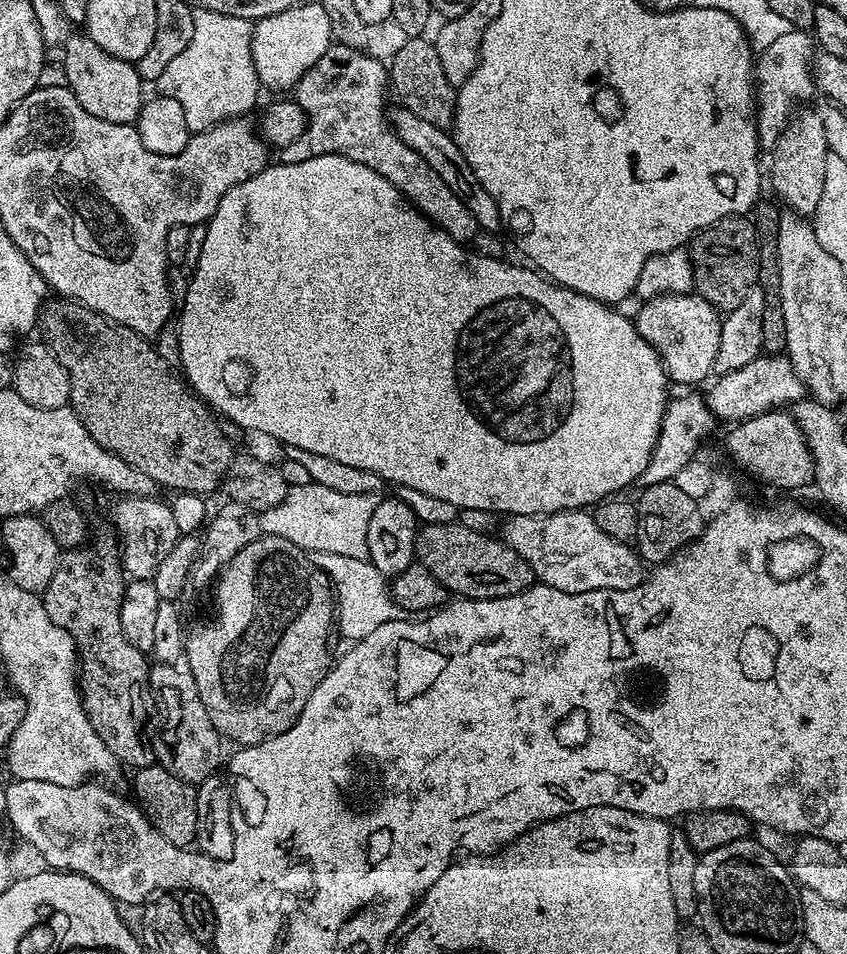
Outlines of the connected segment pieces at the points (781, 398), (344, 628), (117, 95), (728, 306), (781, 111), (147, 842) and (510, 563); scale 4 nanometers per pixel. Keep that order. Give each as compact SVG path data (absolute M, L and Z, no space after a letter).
M784 354L758 355L754 358L754 362L746 362L742 370L719 373L711 384L712 389L706 392L708 409L720 422L748 420L752 416L760 416L781 406L795 405L796 401L803 400L806 396L804 383L798 378L791 360Z
M326 551L312 552L309 556L311 561L332 580L336 626L339 632L341 630L349 639L348 641L361 640L386 622L401 619L402 609L392 599L385 576L369 560L327 554Z
M69 33L62 45L62 64L66 86L78 99L79 105L92 117L115 124L131 124L136 121L144 101L144 82L137 74L135 65L124 59L106 54L87 34Z
M747 215L727 216L696 233L690 241L692 265L694 266L694 292L709 300L721 313L728 313L746 298L752 288L757 287L758 266L760 265L760 247L756 241L756 227Z
M793 30L790 34L782 34L782 38L776 39L771 46L766 46L759 53L754 64L754 95L756 97L756 134L760 137L761 149L771 149L776 143L784 125L790 119L790 113L793 111L792 103L799 96L813 91L813 59L814 40L804 30Z
M13 779L12 785L4 792L4 808L8 811L8 820L12 823L12 828L25 840L28 844L33 844L36 847L36 852L45 860L47 867L52 870L59 870L62 872L77 872L80 876L90 878L94 883L100 887L101 890L113 900L119 902L121 905L132 904L136 900L136 860L144 860L144 888L148 894L172 894L177 890L190 889L190 862L194 856L188 848L179 848L174 846L174 842L166 842L166 838L162 838L162 834L158 834L158 830L146 819L143 812L131 799L123 800L116 792L111 792L108 787L100 782L85 782L82 784L75 784L74 786L54 786L54 782L38 782L37 780L18 780Z
M460 523L425 524L416 533L415 559L438 578L442 587L465 600L489 600L529 588L534 577L522 554L514 554L503 539L483 536Z

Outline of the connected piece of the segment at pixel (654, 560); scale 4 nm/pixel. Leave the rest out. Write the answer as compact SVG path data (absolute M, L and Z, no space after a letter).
M675 482L649 484L641 489L640 497L634 500L638 510L638 534L634 544L641 561L655 566L676 555L684 545L698 539L705 526L706 516L700 513L698 501L678 490Z

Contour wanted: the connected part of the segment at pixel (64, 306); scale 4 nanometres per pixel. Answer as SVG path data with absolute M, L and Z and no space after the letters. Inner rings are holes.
M63 298L49 299L41 307L38 332L44 335L41 336L43 343L52 349L58 362L66 366L66 374L70 374L71 408L98 445L154 478L161 489L174 488L177 493L207 494L221 487L232 465L234 451L227 434L220 429L221 421L217 413L188 387L175 367L172 369L148 345L151 343L145 337L107 320L84 304Z

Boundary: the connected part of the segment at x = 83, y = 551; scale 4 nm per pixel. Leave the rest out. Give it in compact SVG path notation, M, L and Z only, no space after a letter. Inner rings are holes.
M113 544L67 549L42 599L46 614L77 642L78 683L90 724L98 730L98 738L110 746L110 754L114 754L121 765L128 767L129 764L129 769L135 770L145 768L154 760L154 749L146 739L146 725L150 720L150 660L145 653L130 646L126 634L122 634L120 611L126 573L117 545Z

